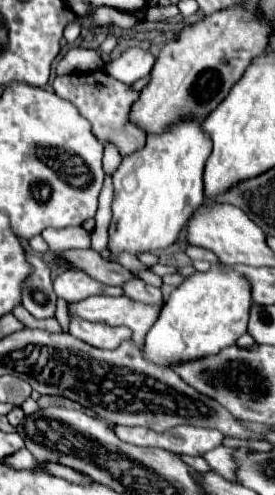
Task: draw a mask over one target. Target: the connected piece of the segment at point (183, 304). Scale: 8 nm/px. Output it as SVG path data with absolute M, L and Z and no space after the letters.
M211 264L207 272L187 276L181 286L171 292L159 320L145 338L143 354L159 366L173 366L177 362L215 354L235 344L247 330L251 304L251 282L229 266Z

